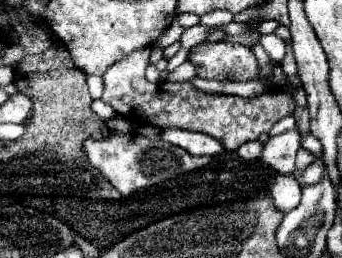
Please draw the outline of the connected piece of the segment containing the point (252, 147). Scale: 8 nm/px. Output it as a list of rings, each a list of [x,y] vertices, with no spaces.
[[[259,140],[247,142],[247,144],[243,144],[243,146],[237,150],[237,154],[239,154],[243,160],[257,160],[257,158],[261,156],[261,152],[263,152],[263,144],[261,144]]]

